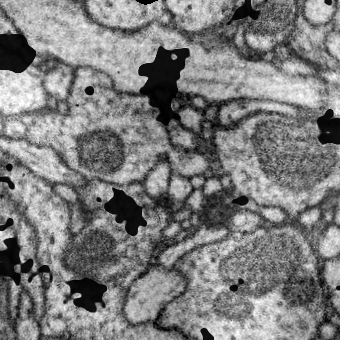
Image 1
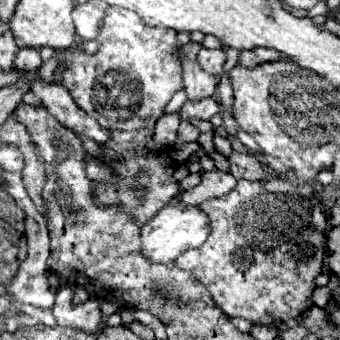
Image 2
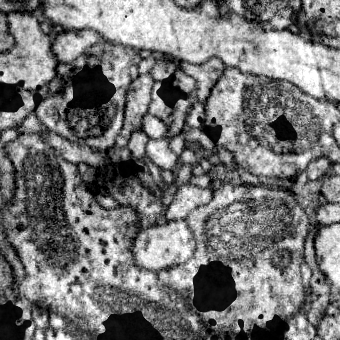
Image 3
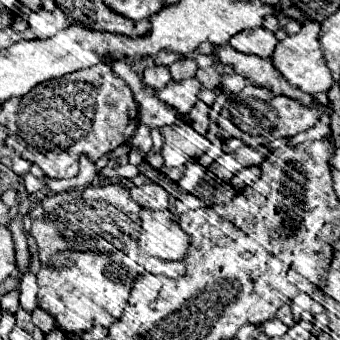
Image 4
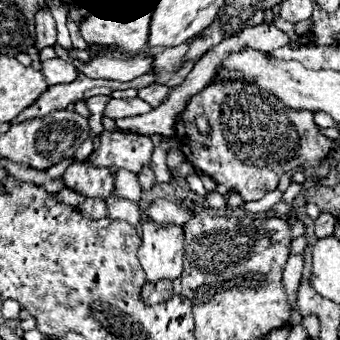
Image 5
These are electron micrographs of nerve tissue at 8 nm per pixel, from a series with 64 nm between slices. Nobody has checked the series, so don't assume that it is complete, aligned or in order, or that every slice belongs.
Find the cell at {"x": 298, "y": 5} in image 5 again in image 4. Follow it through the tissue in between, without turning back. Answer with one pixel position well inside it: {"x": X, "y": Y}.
{"x": 31, "y": 0}

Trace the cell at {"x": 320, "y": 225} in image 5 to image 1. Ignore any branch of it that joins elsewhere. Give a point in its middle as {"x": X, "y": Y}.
{"x": 333, "y": 242}

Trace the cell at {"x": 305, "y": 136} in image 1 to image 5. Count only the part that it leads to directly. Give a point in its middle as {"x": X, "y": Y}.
{"x": 253, "y": 141}

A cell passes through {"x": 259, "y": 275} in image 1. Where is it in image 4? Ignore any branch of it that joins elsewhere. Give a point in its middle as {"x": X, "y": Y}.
{"x": 88, "y": 237}

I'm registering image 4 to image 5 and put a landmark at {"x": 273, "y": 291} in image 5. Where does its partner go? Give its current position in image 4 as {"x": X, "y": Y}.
{"x": 46, "y": 274}

